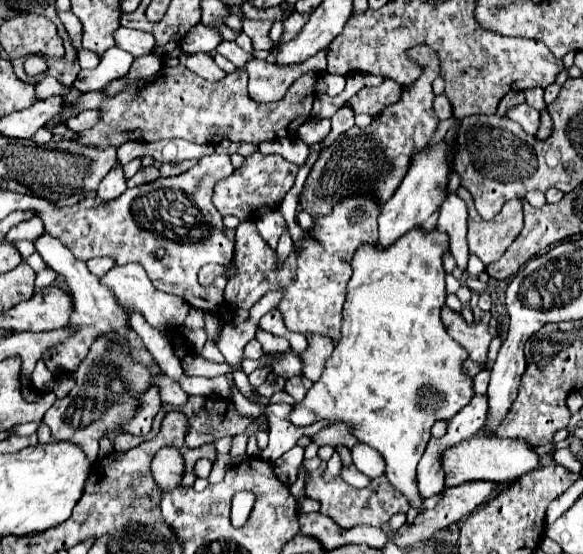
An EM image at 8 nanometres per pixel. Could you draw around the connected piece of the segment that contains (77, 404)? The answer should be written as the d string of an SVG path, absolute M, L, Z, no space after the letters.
M97 339L73 375L73 391L65 399L57 399L51 405L43 417L43 423L49 425L57 441L77 443L85 451L85 457L95 461L99 455L99 437L119 431L119 423L135 415L137 397L151 385L147 373L149 371L145 371L145 367L131 361L121 343Z

